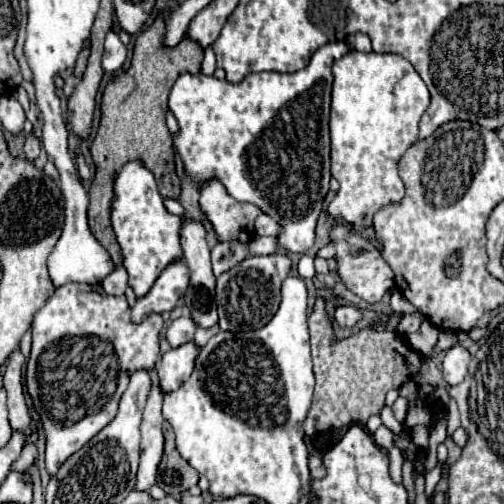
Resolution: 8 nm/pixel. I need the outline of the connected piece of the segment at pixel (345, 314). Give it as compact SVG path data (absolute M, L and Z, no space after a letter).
M342 306L342 308L338 308L338 310L336 310L334 322L336 322L338 326L354 326L360 318L362 318L362 314L360 314L356 308Z

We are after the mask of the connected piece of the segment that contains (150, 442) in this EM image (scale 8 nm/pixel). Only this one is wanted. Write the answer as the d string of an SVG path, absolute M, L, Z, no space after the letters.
M154 386L150 396L148 396L148 404L144 408L144 418L142 418L142 454L140 454L140 466L138 466L138 478L136 478L136 486L134 490L140 492L148 492L154 482L156 482L156 474L158 474L158 464L164 452L164 436L162 436L162 390L160 386Z

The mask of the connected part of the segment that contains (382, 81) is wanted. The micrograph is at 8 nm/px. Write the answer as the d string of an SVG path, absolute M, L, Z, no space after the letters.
M352 50L332 64L334 88L332 88L332 112L329 131L332 138L332 176L340 182L340 190L332 200L328 212L336 220L344 220L362 230L372 224L372 218L380 206L388 202L400 202L404 198L404 184L398 176L396 162L416 142L418 122L428 108L430 94L414 66L398 54L364 54Z

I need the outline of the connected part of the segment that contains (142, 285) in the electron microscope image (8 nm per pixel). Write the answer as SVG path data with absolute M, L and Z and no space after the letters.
M128 162L118 172L114 180L110 222L122 250L124 268L128 272L128 286L132 286L136 298L142 298L148 294L148 290L166 266L182 260L182 218L170 214L164 208L164 200L156 188L154 176L150 170L144 168L142 162Z

